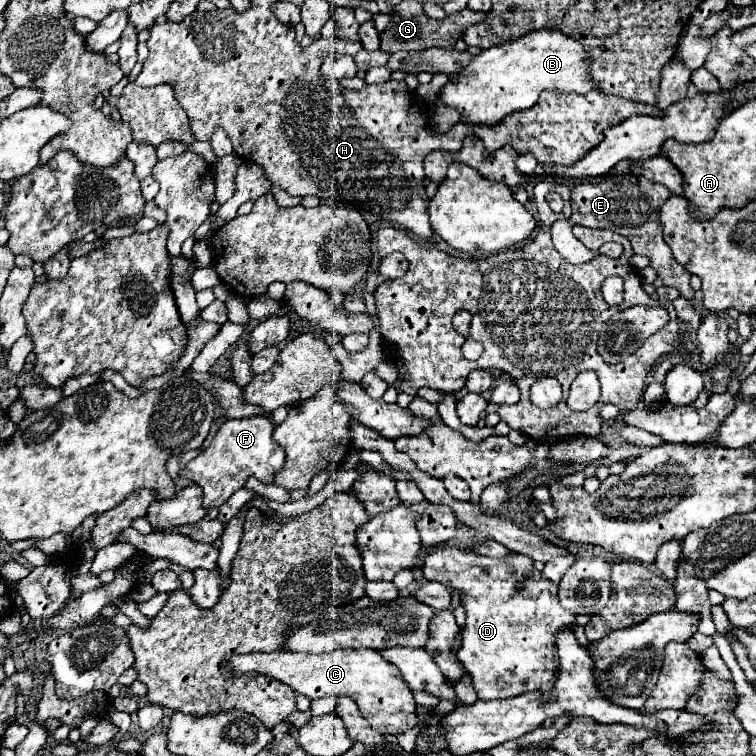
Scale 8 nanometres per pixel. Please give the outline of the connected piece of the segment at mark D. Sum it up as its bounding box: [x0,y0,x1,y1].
[422,547,574,701]

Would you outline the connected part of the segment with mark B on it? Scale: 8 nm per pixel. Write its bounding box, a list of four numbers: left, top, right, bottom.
[438,31,596,127]

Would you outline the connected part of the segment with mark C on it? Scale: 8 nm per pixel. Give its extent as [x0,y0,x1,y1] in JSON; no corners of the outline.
[230,649,418,735]

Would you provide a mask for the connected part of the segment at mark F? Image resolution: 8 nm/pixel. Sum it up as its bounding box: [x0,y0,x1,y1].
[180,415,284,507]

